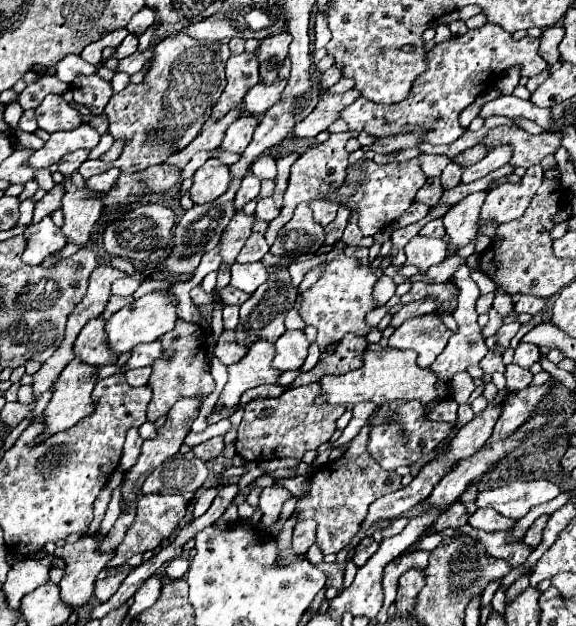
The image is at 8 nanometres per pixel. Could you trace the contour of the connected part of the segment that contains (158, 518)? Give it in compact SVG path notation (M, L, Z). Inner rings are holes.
M148 494L148 496L140 496L136 502L136 518L130 524L122 544L114 550L114 558L110 560L108 568L116 568L126 564L128 558L132 558L134 554L146 552L146 550L154 550L162 540L166 540L174 528L178 526L178 522L184 518L186 514L186 498L184 496L170 496L170 494Z

